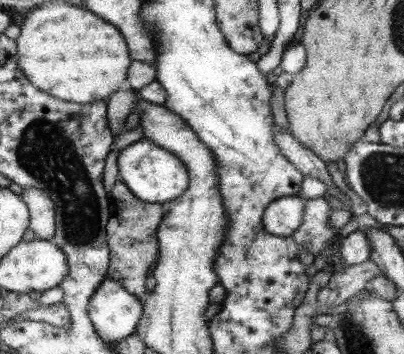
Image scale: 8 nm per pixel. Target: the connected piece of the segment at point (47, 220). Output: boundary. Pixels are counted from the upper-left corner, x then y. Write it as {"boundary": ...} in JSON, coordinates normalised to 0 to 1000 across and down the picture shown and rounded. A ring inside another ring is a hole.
{"boundary":[[[62,528],[52,559],[79,596],[77,653],[87,672],[126,678],[139,667],[144,630],[139,624],[139,568],[109,534]]]}

